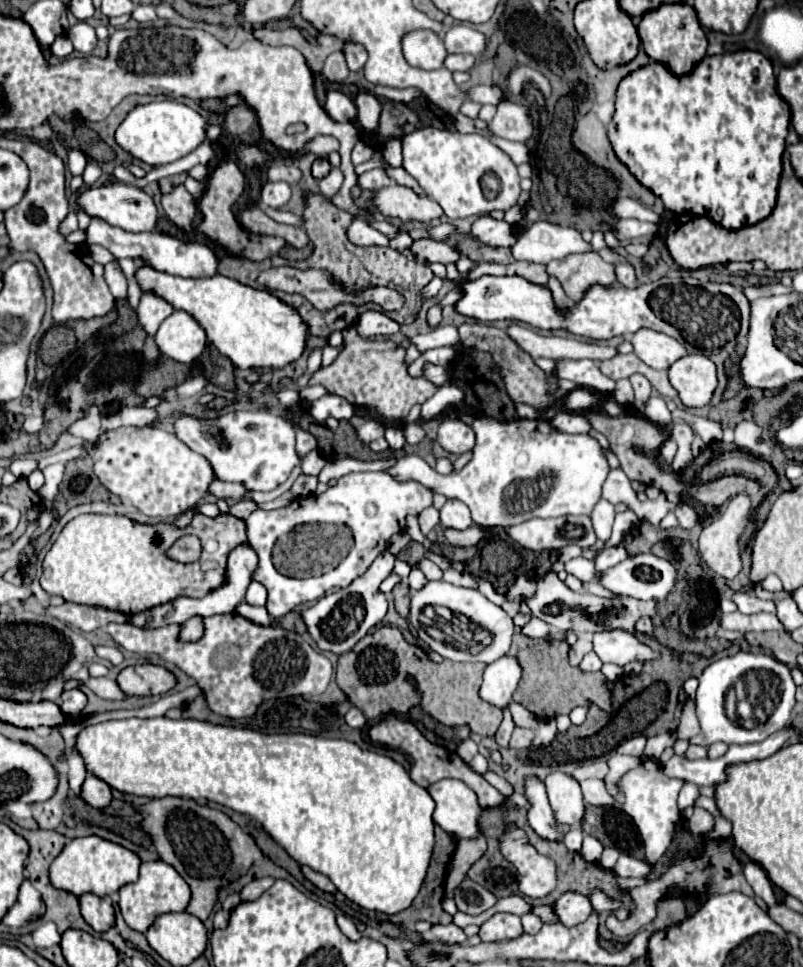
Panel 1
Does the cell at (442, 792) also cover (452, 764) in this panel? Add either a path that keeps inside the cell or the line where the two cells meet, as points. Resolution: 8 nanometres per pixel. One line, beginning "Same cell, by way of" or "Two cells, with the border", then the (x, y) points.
Two cells, with the border (427, 788), (430, 784), (438, 783), (438, 780), (446, 778), (461, 780), (476, 793), (478, 804), (485, 811)

